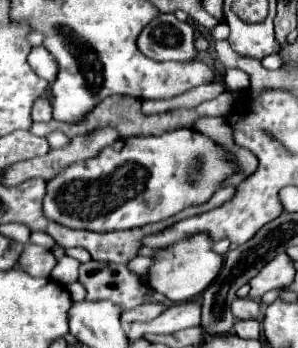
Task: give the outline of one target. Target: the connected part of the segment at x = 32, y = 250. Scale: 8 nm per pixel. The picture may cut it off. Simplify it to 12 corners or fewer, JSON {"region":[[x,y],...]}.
{"region":[[30,243],[18,267],[34,277],[50,277],[52,251]]}

